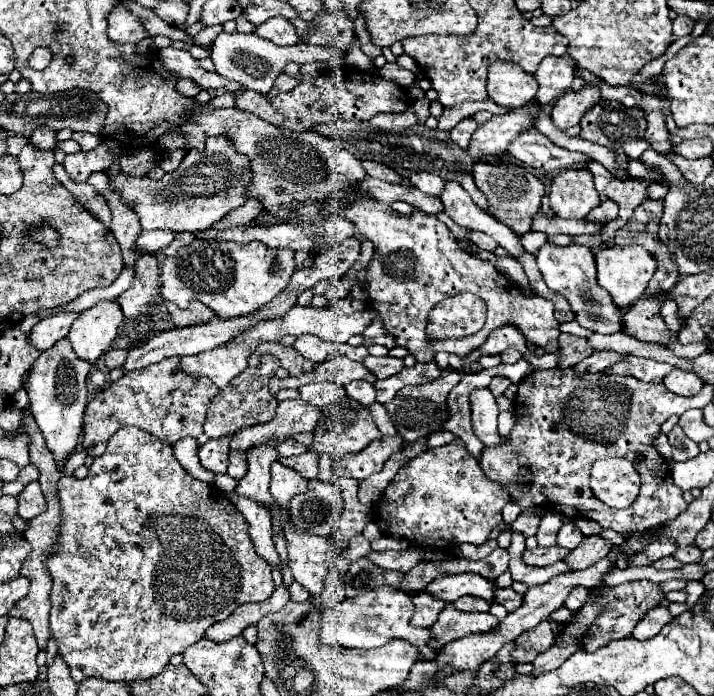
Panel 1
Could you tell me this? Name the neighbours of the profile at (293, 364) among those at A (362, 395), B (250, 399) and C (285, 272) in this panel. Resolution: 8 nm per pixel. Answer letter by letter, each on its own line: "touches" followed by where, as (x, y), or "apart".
A: apart
B: touches (265, 355)
C: apart

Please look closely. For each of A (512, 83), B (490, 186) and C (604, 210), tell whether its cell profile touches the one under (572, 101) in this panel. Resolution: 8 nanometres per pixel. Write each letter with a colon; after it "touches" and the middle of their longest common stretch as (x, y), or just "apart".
A: apart
B: apart
C: apart

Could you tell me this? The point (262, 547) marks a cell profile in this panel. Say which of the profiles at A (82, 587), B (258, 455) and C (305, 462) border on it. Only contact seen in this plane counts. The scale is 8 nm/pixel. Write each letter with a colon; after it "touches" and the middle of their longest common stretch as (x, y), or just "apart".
A: touches (248, 530)
B: touches (251, 499)
C: apart

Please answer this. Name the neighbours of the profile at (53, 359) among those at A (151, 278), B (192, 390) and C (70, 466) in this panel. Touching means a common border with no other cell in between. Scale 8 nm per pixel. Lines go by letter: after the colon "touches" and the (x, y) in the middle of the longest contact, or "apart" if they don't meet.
A: apart
B: touches (82, 421)
C: touches (68, 456)

